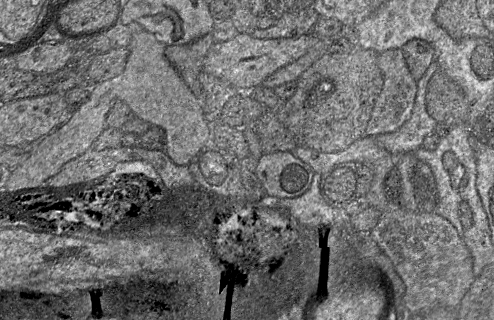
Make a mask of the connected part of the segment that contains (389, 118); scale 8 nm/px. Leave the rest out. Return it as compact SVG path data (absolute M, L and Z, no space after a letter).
M394 48L377 53L377 64L383 76L383 86L367 124L368 136L377 136L399 129L410 118L417 93L417 81L408 68L402 49Z

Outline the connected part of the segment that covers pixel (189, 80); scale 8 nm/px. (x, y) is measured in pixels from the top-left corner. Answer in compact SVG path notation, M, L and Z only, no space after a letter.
M206 34L190 43L182 44L182 45L166 45L165 47L165 55L168 61L172 64L172 66L177 70L181 78L190 88L190 90L197 96L197 98L202 103L203 109L203 89L200 83L200 73L203 71L203 64L205 56L214 43L214 39L211 34Z

